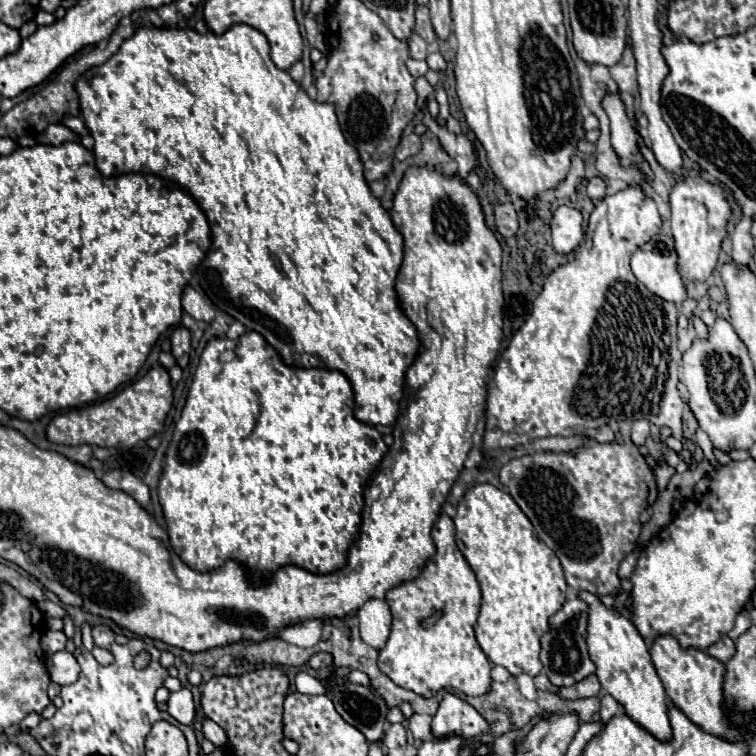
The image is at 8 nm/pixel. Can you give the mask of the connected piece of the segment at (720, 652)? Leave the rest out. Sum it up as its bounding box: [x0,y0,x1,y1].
[707,635,735,663]

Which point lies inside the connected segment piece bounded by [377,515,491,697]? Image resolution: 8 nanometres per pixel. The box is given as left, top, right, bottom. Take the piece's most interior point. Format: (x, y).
(446, 655)

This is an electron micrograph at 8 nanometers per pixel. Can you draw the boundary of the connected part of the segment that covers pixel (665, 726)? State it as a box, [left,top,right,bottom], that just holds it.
[579,591,673,741]

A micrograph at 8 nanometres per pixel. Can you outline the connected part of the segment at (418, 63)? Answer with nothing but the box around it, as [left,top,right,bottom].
[406,59,429,77]

